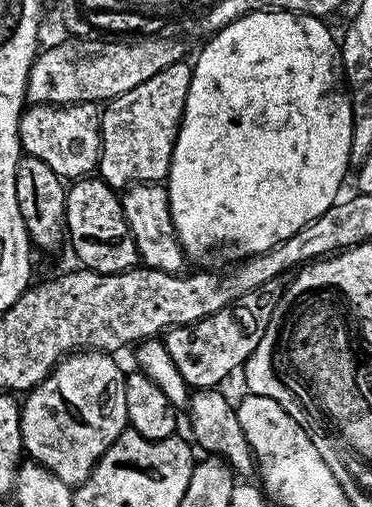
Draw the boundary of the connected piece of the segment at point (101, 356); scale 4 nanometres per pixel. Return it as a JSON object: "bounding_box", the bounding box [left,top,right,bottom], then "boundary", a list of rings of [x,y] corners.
{"bounding_box":[21,350,128,485],"boundary":[[[78,350],[62,359],[39,384],[26,392],[21,403],[21,437],[24,452],[40,463],[61,481],[78,485],[83,483],[95,463],[117,441],[122,431],[128,430],[125,413],[125,371],[115,364],[116,356],[98,350]]]}

